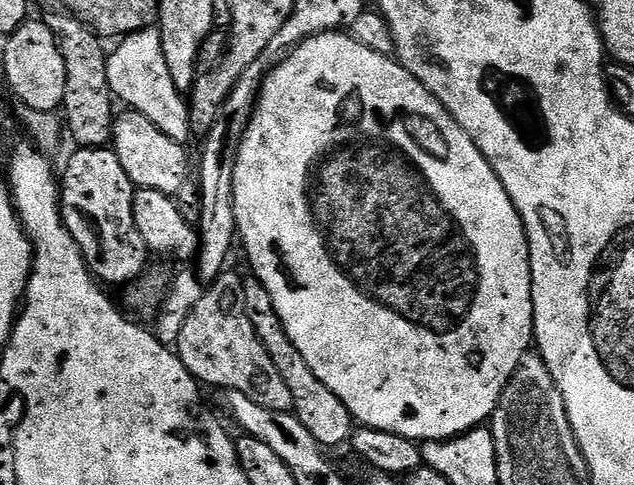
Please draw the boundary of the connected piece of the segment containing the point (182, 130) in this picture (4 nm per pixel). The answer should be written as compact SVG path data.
M158 28L144 29L122 38L119 47L108 54L107 79L114 98L124 101L132 112L146 115L163 135L181 144L193 137L188 102L178 91L164 58L161 32Z

